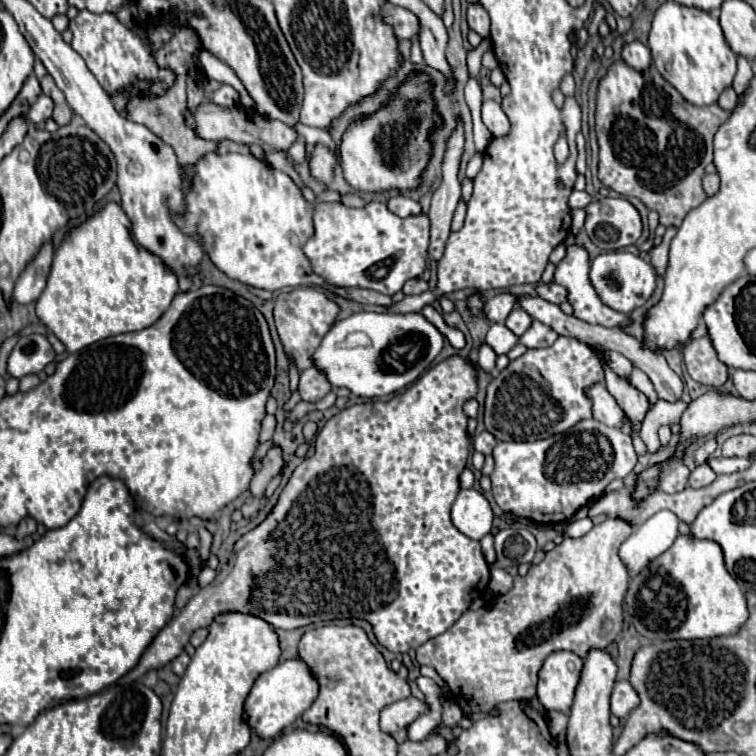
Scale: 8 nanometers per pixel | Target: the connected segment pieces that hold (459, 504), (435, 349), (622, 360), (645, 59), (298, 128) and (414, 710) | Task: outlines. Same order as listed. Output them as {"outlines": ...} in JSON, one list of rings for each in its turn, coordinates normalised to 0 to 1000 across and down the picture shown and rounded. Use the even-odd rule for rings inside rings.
{"outlines":[[[[626,646],[610,648],[597,672],[597,690],[610,706],[636,714],[649,704],[652,675],[636,651]]],[[[472,413],[464,415],[456,423],[446,423],[440,434],[433,439],[427,447],[425,458],[414,468],[417,484],[422,484],[435,505],[448,513],[456,511],[462,513],[470,524],[478,526],[509,526],[515,521],[522,521],[549,505],[575,476],[575,471],[583,466],[587,458],[587,444],[554,413],[541,413],[541,415],[517,415],[517,413]],[[470,439],[483,442],[483,455],[470,450]]],[[[800,466],[800,474],[803,474],[803,481],[806,481],[806,487],[811,489],[811,492],[816,492],[819,497],[832,497],[835,495],[835,489],[837,489],[837,481],[827,474],[827,471],[821,471],[819,466]]],[[[829,56],[821,66],[821,77],[840,93],[856,93],[861,87],[861,69],[853,58],[848,56]]],[[[393,161],[393,164],[388,167],[388,172],[393,175],[393,180],[396,180],[396,183],[401,183],[401,185],[403,185],[403,190],[406,190],[406,193],[414,193],[414,190],[430,190],[430,193],[435,193],[435,196],[446,196],[443,185],[440,185],[440,183],[438,183],[427,169],[401,167],[398,161]]],[[[536,923],[528,929],[520,929],[515,934],[507,937],[504,950],[501,950],[501,960],[509,971],[522,971],[530,963],[541,960],[552,947],[557,947],[565,939],[562,929],[554,929],[552,923]]]]}

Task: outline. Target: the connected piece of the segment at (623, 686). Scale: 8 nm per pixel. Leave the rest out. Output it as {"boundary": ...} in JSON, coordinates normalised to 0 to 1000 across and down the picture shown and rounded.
{"boundary":[[[829,899],[813,902],[811,918],[808,918],[808,944],[824,952],[843,931],[845,931],[845,921],[837,913],[837,907]]]}

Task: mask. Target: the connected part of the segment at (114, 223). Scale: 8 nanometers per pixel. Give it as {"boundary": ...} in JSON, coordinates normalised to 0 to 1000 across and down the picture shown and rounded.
{"boundary":[[[142,267],[131,280],[86,310],[73,333],[62,378],[49,397],[49,418],[86,455],[89,466],[102,466],[128,450],[200,431],[224,407],[234,384],[234,362],[221,354],[208,336],[200,336],[179,320],[173,294],[163,275],[152,267]]]}

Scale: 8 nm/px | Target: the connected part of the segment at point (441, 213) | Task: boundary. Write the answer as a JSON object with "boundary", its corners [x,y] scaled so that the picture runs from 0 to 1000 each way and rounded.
{"boundary":[[[604,167],[602,177],[594,185],[589,214],[586,214],[586,238],[583,246],[573,254],[567,291],[570,291],[570,323],[567,323],[567,339],[573,344],[583,344],[589,320],[597,310],[597,288],[602,280],[604,267],[610,265],[610,243],[604,235],[607,209],[612,198],[612,169]]]}

